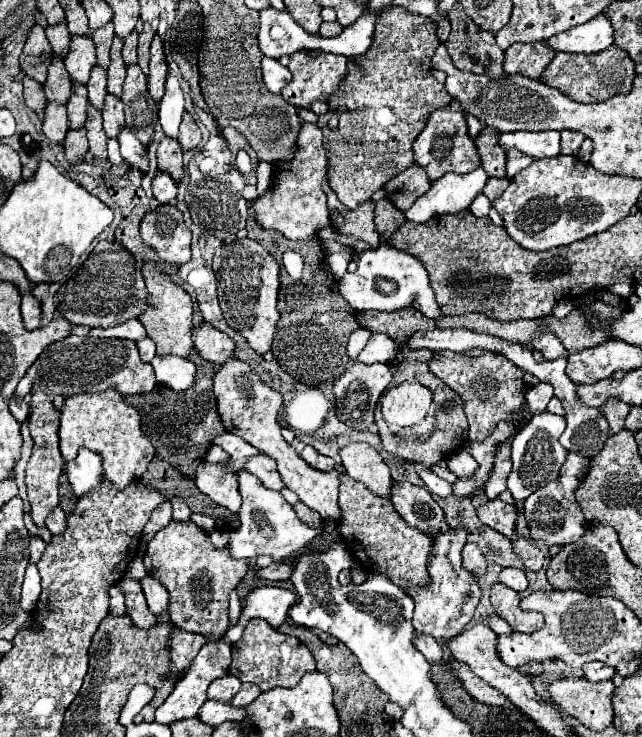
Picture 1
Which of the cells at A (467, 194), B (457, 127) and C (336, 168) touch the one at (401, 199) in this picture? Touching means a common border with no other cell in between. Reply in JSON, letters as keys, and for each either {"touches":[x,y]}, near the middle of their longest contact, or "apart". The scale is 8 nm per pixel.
{"A":{"touches":[419,196]},"B":{"touches":[423,169]},"C":{"touches":[398,174]}}

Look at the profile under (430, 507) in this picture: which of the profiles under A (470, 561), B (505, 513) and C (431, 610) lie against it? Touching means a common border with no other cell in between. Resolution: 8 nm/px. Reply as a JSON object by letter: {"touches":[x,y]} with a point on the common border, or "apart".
{"A":"apart","B":"apart","C":{"touches":[440,531]}}

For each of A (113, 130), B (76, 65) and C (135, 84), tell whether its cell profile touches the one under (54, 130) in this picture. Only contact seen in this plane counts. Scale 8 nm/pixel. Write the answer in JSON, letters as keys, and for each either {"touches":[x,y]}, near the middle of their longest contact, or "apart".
{"A":"apart","B":"apart","C":"apart"}

